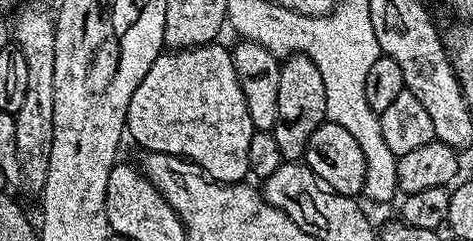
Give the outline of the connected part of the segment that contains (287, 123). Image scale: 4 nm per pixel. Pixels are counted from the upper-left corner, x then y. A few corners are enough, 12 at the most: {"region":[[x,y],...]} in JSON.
{"region":[[307,55],[281,61],[275,143],[300,162],[327,120],[323,75]]}

